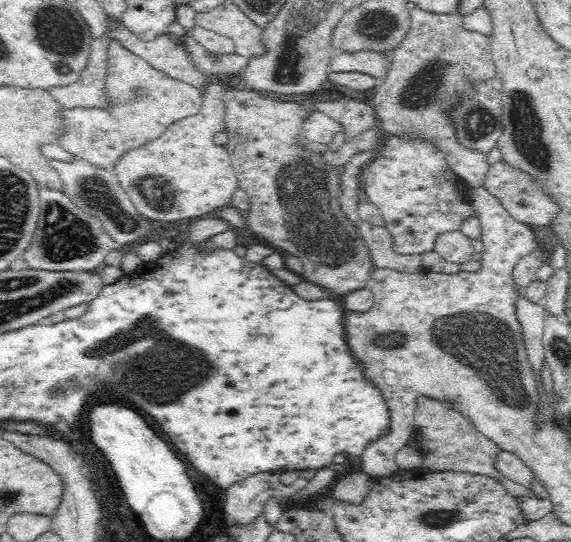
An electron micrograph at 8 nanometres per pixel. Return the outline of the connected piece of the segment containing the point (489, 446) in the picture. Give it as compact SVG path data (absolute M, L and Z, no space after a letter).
M417 394L417 398L413 400L413 432L421 434L421 444L419 444L423 456L421 470L453 470L482 474L501 482L511 495L535 497L533 489L507 480L491 468L495 462L492 457L497 454L499 448L446 402Z

